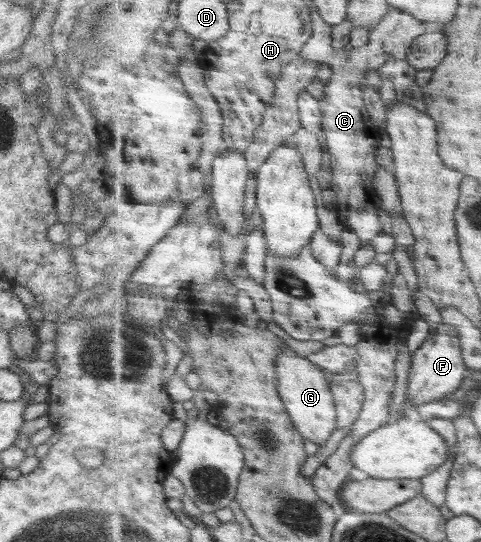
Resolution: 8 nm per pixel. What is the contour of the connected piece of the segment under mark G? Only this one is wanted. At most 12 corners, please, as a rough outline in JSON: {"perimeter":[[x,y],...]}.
{"perimeter":[[289,349],[280,394],[301,436],[320,445],[338,429],[330,374]]}

